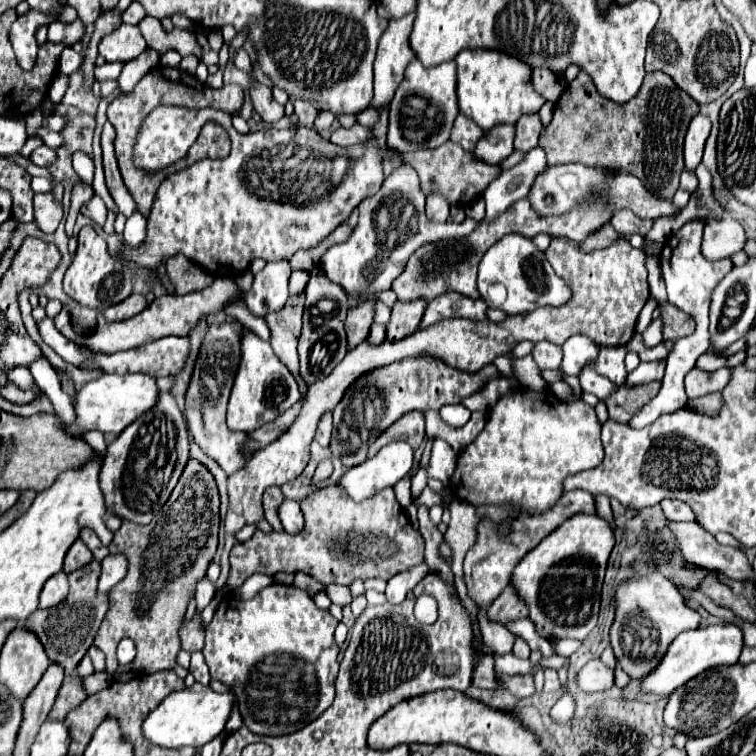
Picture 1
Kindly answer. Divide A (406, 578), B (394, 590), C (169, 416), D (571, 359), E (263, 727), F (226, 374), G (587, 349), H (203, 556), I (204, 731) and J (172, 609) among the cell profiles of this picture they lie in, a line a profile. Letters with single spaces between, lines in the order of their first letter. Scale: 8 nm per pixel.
A B
C
D G
E
F
H J
I

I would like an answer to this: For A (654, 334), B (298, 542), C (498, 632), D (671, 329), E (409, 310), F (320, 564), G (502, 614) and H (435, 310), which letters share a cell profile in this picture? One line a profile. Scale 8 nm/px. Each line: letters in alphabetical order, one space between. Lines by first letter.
A
B F
C
D
E
G
H

